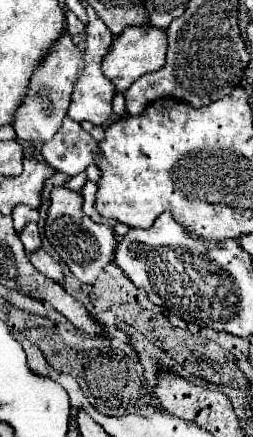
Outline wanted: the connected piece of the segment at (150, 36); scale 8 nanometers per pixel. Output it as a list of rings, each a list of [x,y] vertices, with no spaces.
[[[138,26],[138,28],[126,28],[122,34],[114,38],[114,44],[102,58],[102,72],[118,92],[126,92],[128,86],[138,80],[146,72],[156,72],[166,62],[166,34],[160,28],[152,26]]]

